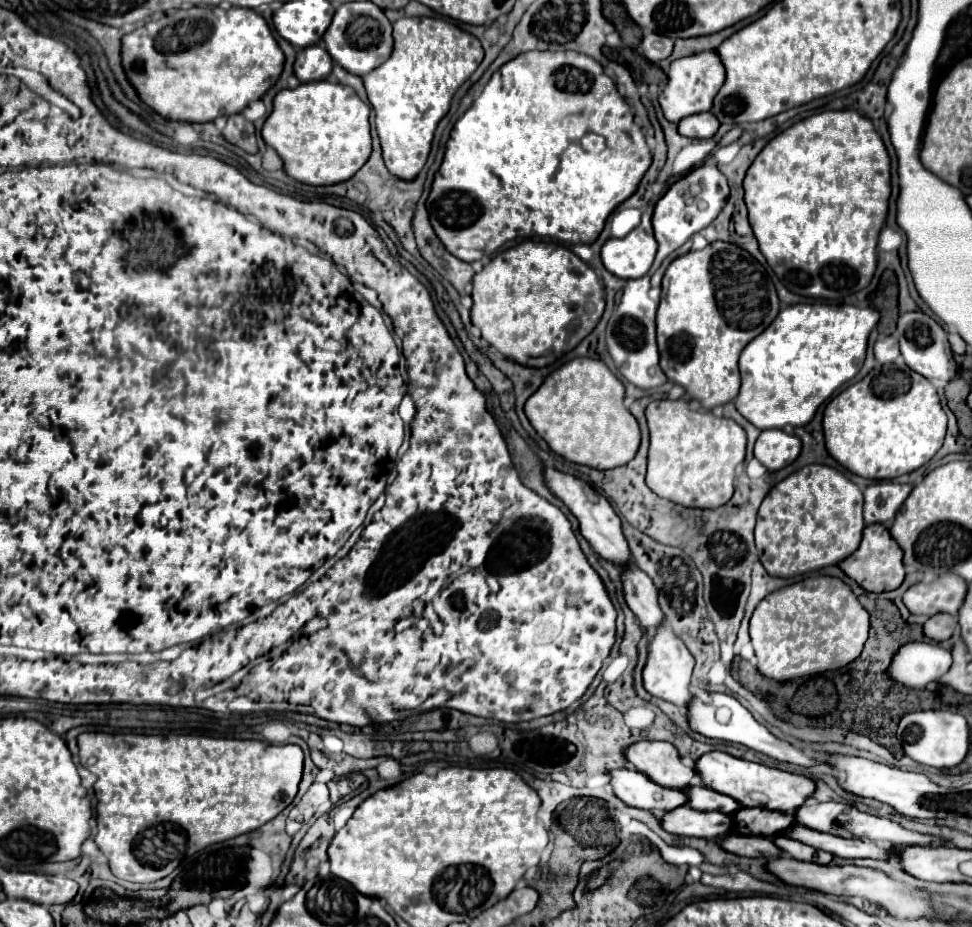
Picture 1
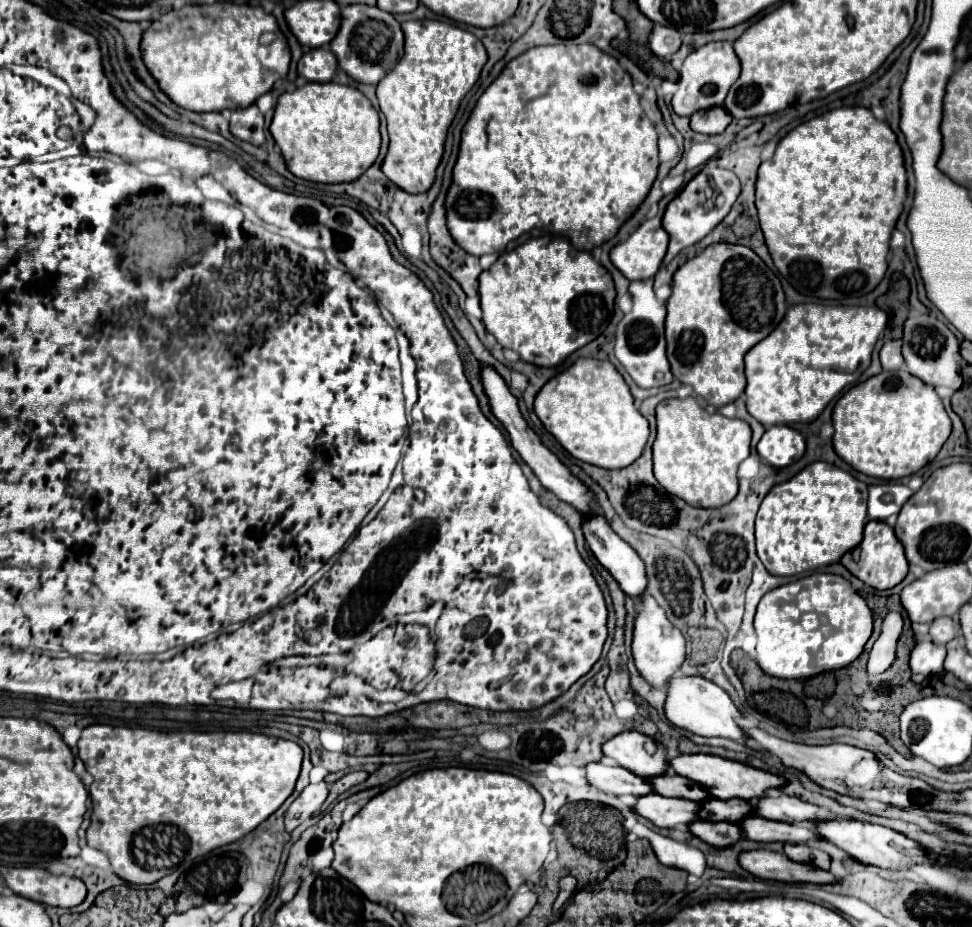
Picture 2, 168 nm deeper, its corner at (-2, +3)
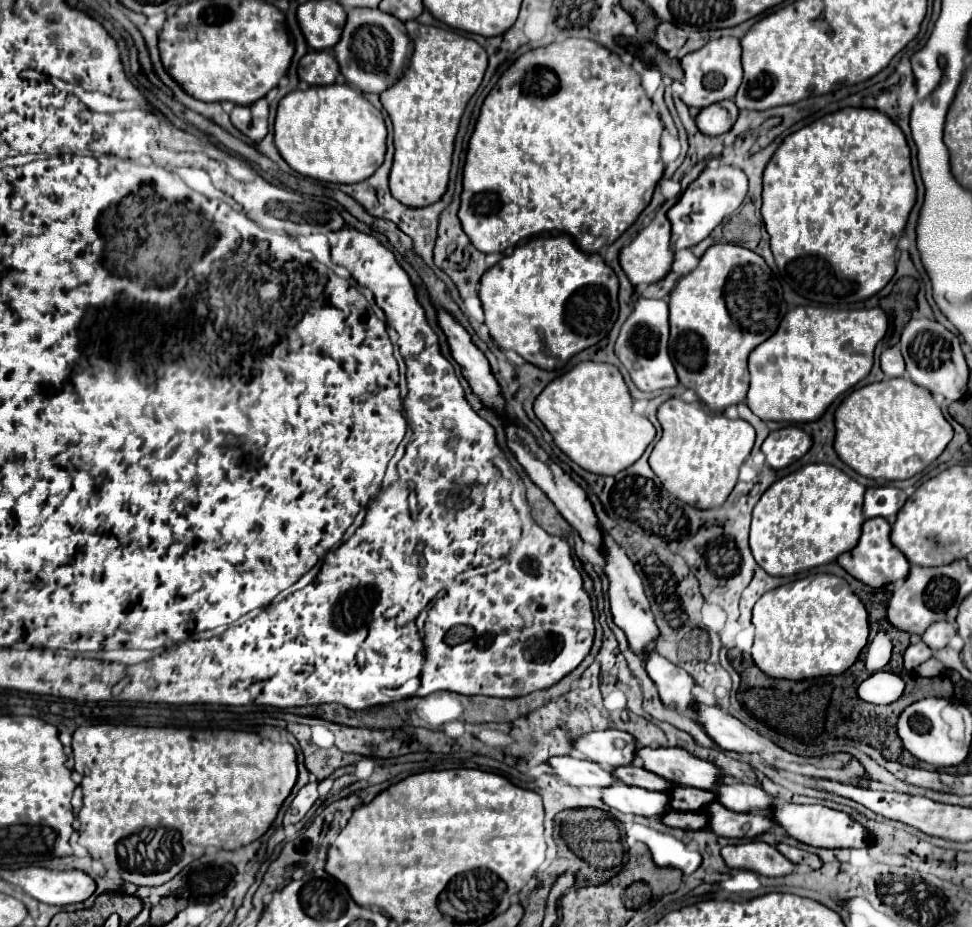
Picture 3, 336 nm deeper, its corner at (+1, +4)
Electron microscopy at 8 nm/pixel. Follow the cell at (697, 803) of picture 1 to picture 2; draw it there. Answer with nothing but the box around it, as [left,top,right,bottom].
[648,772,708,802]

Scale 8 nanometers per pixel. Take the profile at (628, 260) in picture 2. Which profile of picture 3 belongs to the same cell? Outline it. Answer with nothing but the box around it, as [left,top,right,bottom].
[619,205,673,285]

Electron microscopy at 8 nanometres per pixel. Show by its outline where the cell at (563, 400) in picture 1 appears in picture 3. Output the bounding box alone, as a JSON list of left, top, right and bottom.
[533,361,655,475]

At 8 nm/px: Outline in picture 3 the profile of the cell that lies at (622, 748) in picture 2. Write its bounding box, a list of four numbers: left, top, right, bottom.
[575,729,639,771]

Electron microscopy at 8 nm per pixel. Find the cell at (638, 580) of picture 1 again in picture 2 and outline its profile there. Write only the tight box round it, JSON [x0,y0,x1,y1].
[582,514,646,596]

